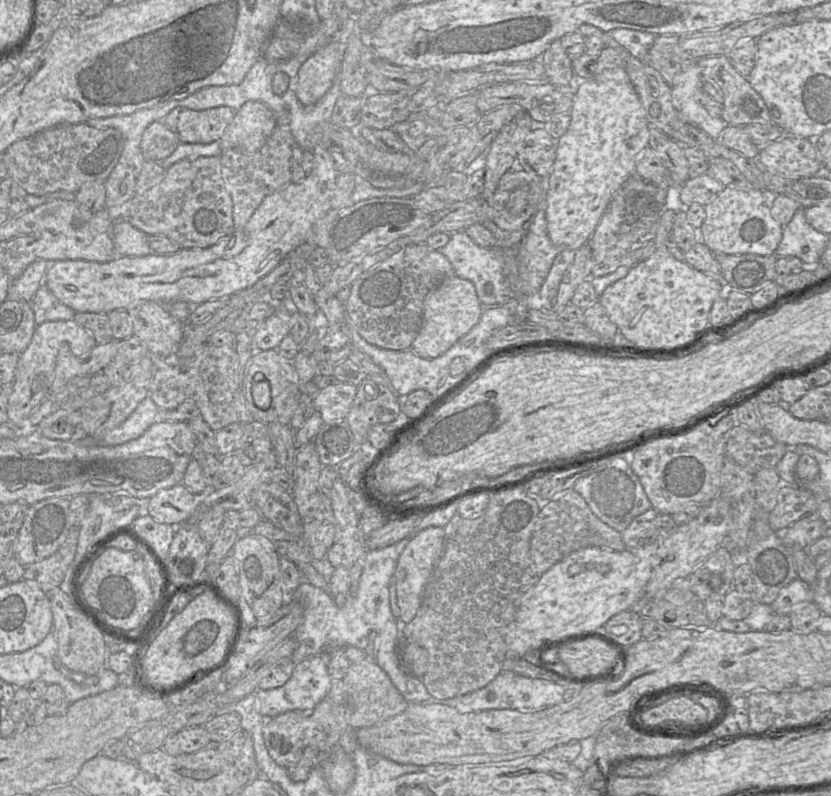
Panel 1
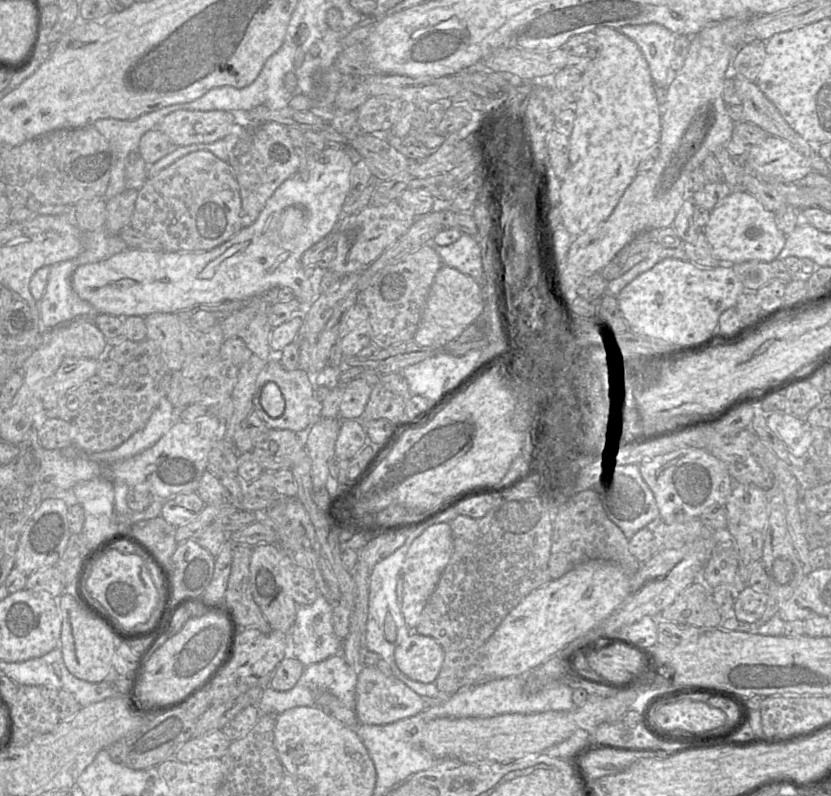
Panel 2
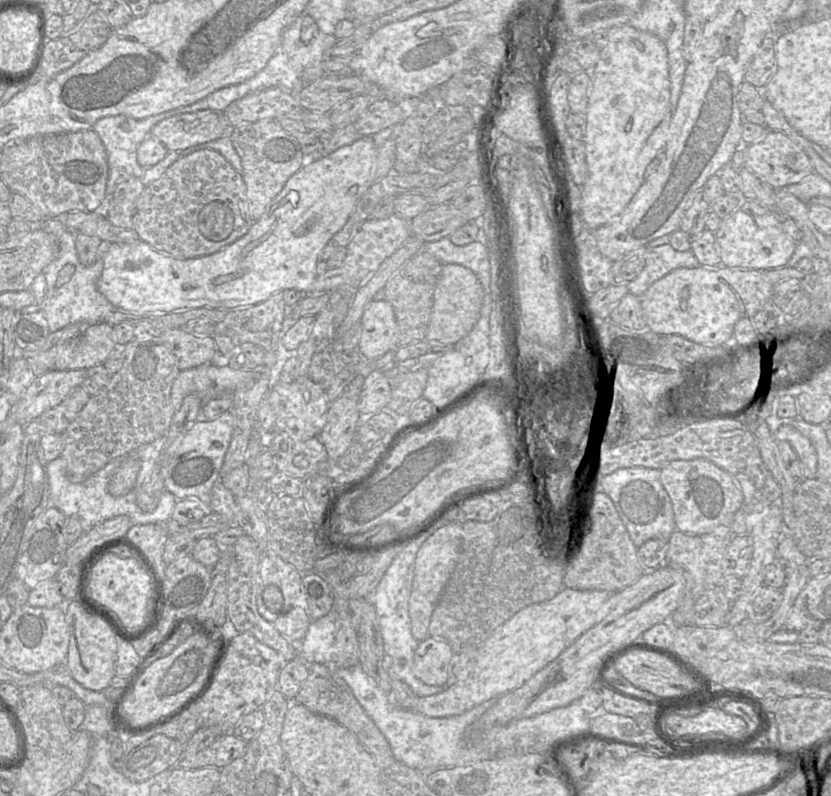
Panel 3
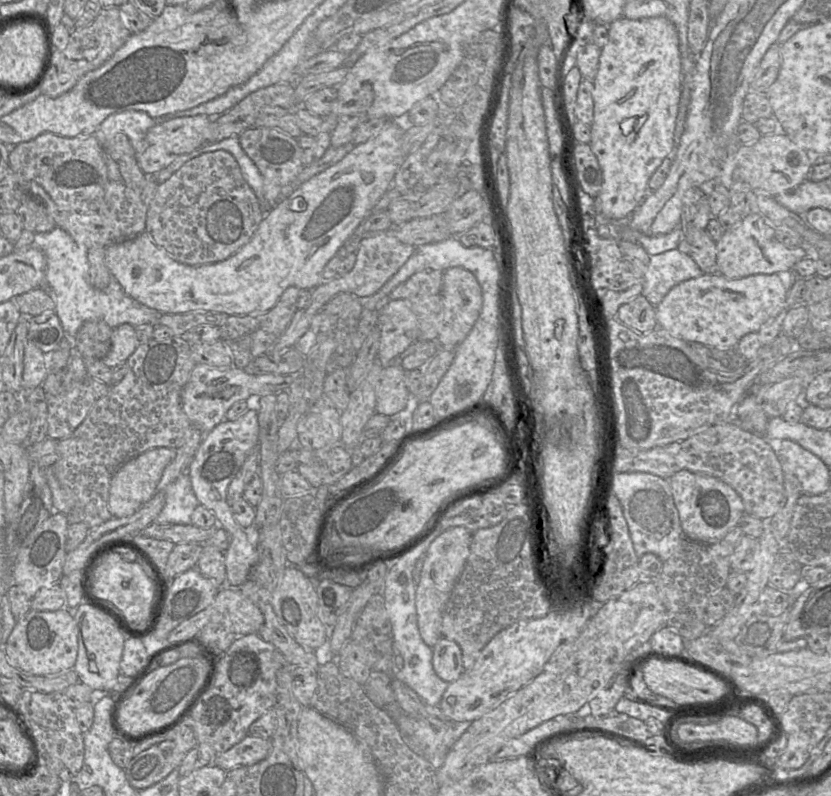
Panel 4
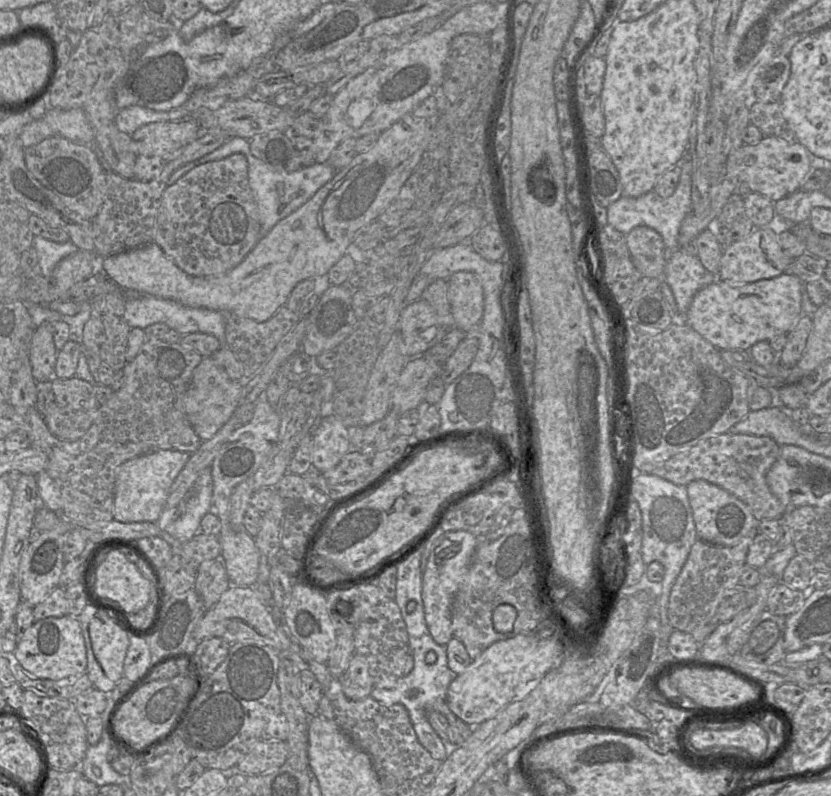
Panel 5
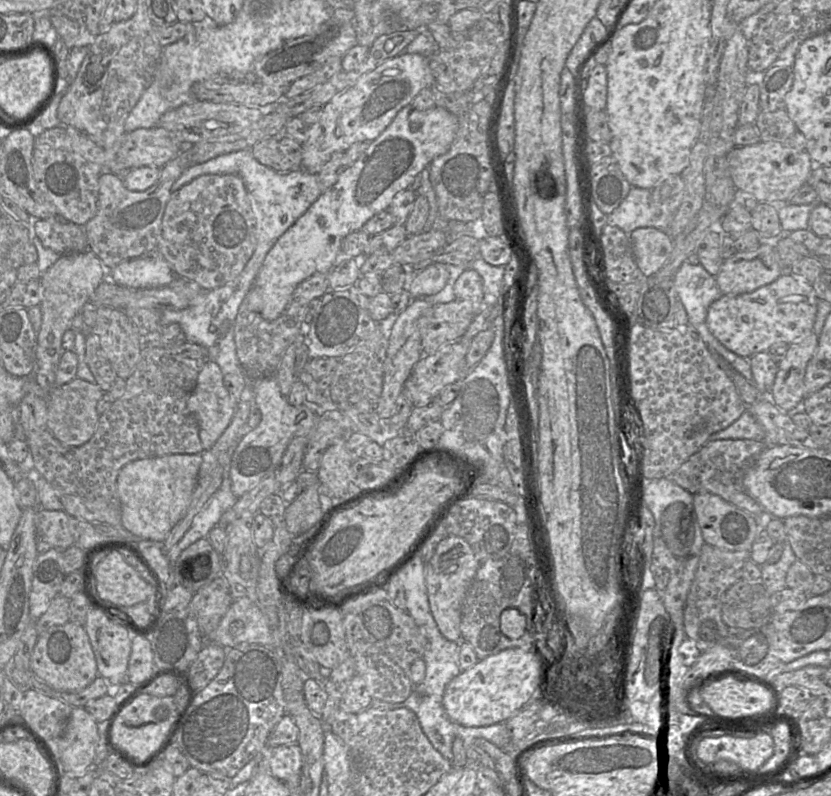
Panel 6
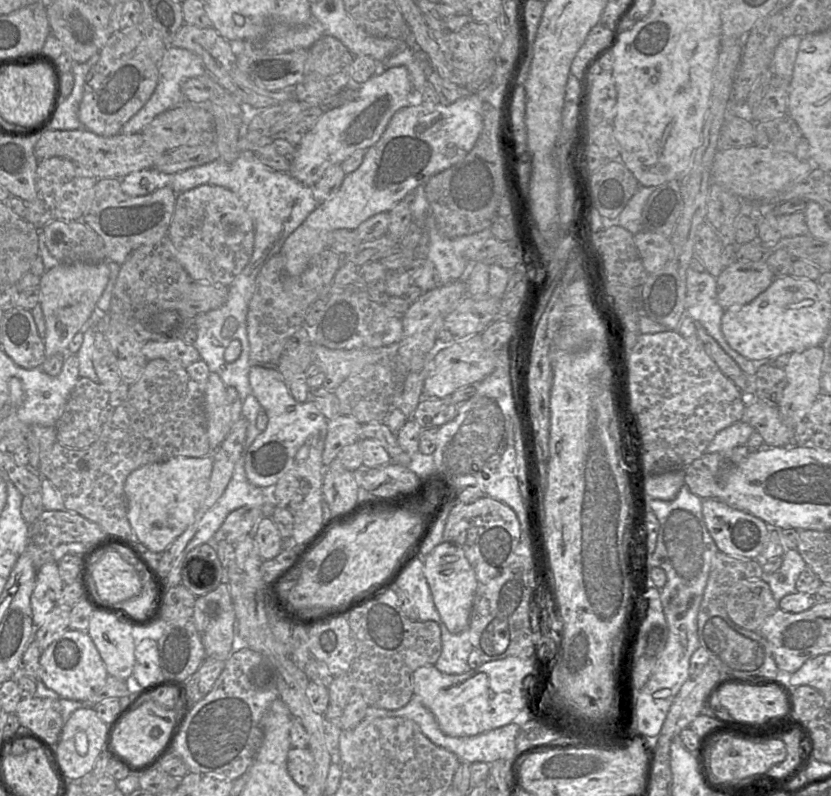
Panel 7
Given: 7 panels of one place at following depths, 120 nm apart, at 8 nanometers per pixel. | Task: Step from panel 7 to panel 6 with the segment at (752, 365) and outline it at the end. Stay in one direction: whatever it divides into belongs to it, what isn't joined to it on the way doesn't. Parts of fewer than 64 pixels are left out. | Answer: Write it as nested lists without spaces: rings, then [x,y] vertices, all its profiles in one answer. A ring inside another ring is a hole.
[[[685,261],[677,270],[673,277],[676,292],[679,300],[682,302],[688,316],[688,322],[702,340],[707,344],[708,348],[713,349],[717,354],[723,357],[737,372],[745,377],[751,383],[754,383],[754,377],[749,359],[741,357],[723,346],[709,331],[706,323],[706,317],[709,306],[722,296],[722,293],[716,282],[716,278],[710,275],[705,268],[699,265],[693,265]]]

